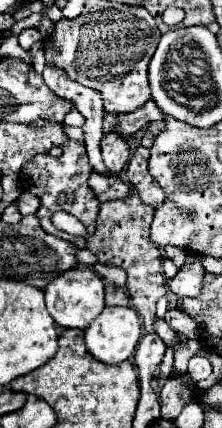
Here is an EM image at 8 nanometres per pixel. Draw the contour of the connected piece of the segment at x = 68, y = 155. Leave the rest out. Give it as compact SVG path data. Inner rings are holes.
M67 138L67 142L63 142L63 154L59 158L53 158L51 154L39 154L35 160L31 158L31 162L23 164L23 168L21 168L23 190L35 194L41 200L41 206L37 210L37 218L39 218L43 230L47 234L53 234L57 238L63 238L63 240L75 244L77 248L85 248L87 240L57 230L53 226L53 222L51 222L51 216L57 210L69 212L69 214L73 214L75 218L79 218L85 224L85 228L87 228L89 234L95 232L95 222L97 222L97 214L99 214L101 202L89 190L89 184L87 184L87 178L91 176L91 172L93 172L93 168L89 166L87 152L83 150L83 140L69 140L69 138Z

